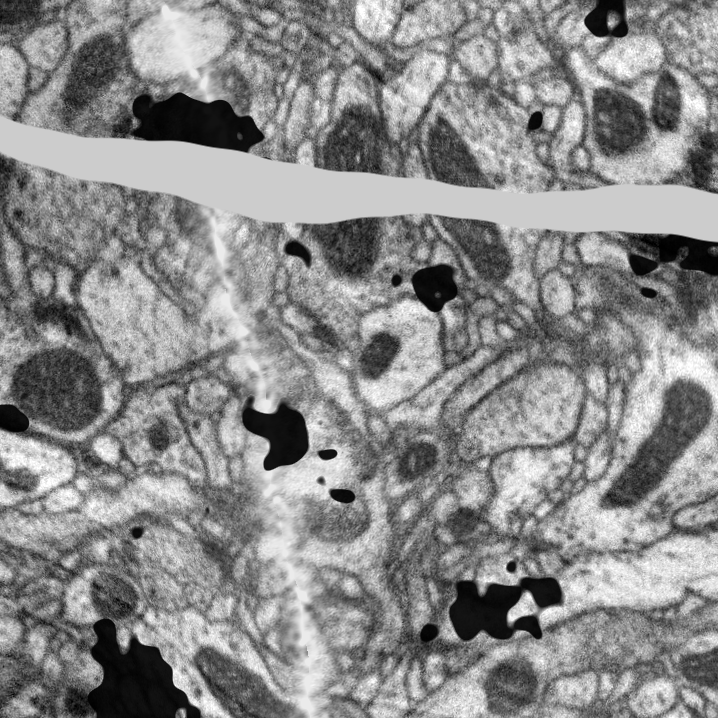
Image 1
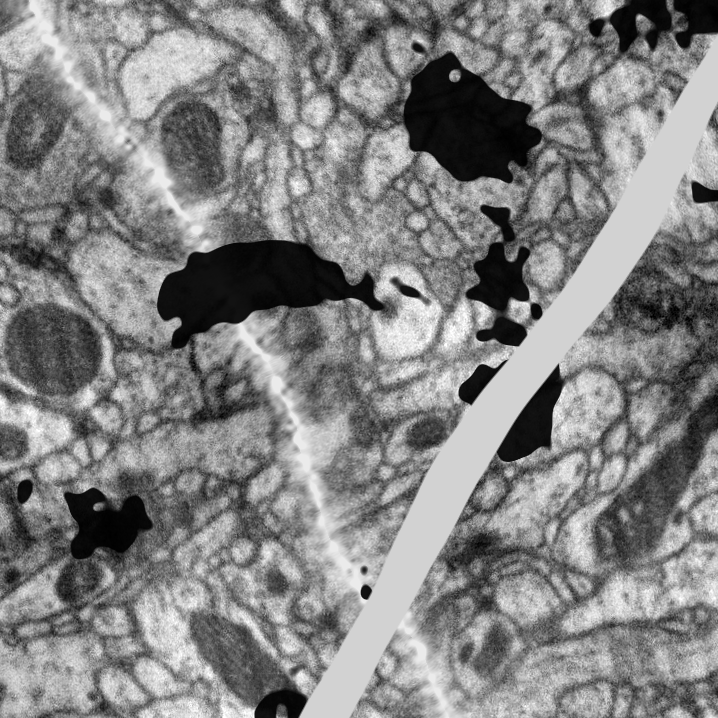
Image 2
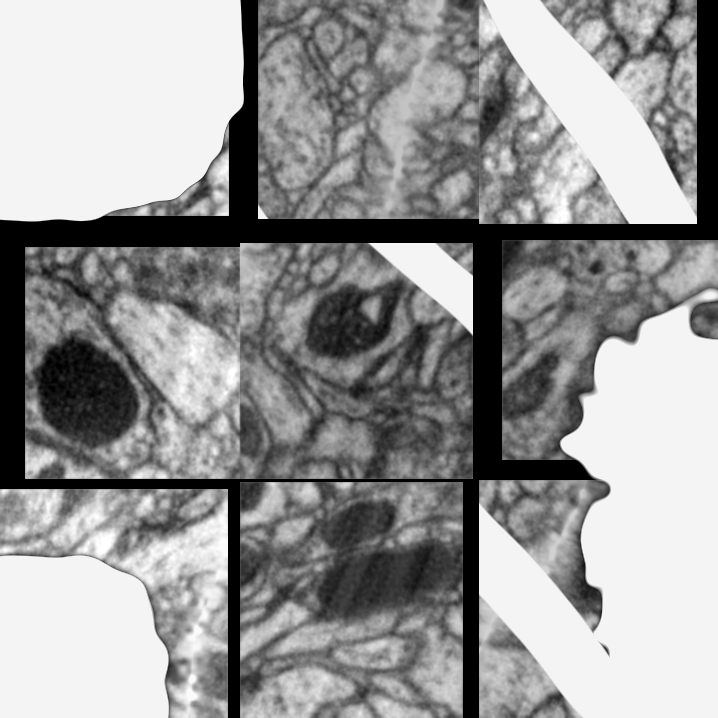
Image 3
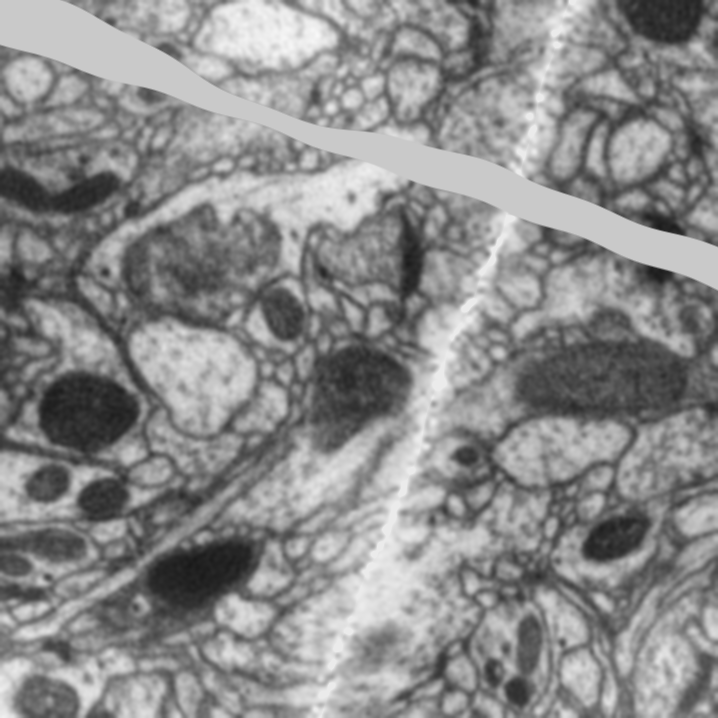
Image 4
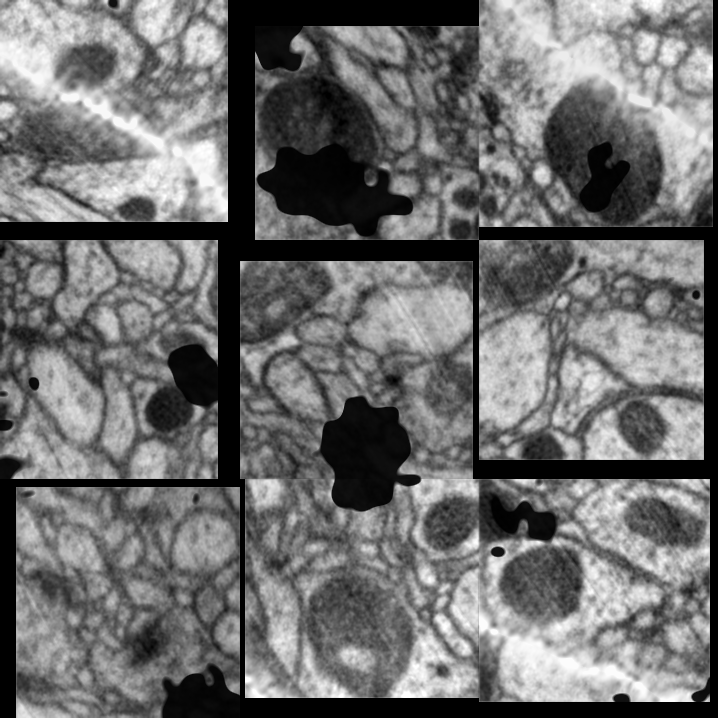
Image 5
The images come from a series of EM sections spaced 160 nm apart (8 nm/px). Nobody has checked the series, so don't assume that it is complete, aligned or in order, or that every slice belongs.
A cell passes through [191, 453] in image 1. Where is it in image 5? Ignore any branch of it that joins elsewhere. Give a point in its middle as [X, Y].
[538, 421]

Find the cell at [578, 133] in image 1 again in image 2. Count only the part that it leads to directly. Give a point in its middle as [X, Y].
[549, 189]

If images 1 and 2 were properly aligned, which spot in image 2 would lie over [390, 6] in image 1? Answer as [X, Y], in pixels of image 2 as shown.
[376, 57]

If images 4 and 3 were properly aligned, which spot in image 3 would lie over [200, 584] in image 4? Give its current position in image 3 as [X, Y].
[404, 591]

